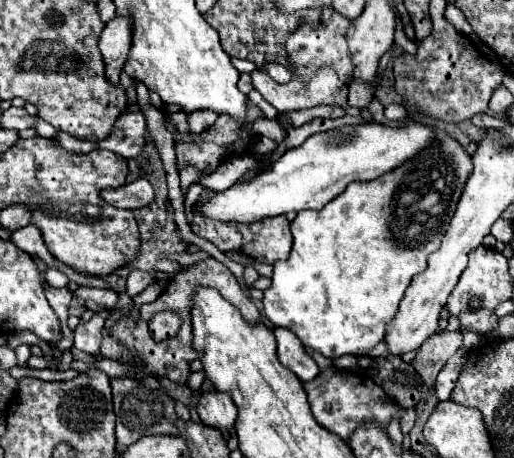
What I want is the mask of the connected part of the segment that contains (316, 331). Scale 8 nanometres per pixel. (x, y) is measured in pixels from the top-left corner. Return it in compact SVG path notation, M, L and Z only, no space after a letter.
M437 127L433 129L439 133L441 145L423 153L423 157L415 157L415 161L401 165L395 173L385 173L375 181L347 185L341 195L319 211L299 211L291 223L291 255L285 261L275 261L273 285L263 293L265 317L275 327L293 331L305 347L319 351L329 359L367 353L385 339L387 325L393 321L413 275L423 273L427 269L429 253L439 249L467 181L467 173L471 173L471 157L461 143Z

